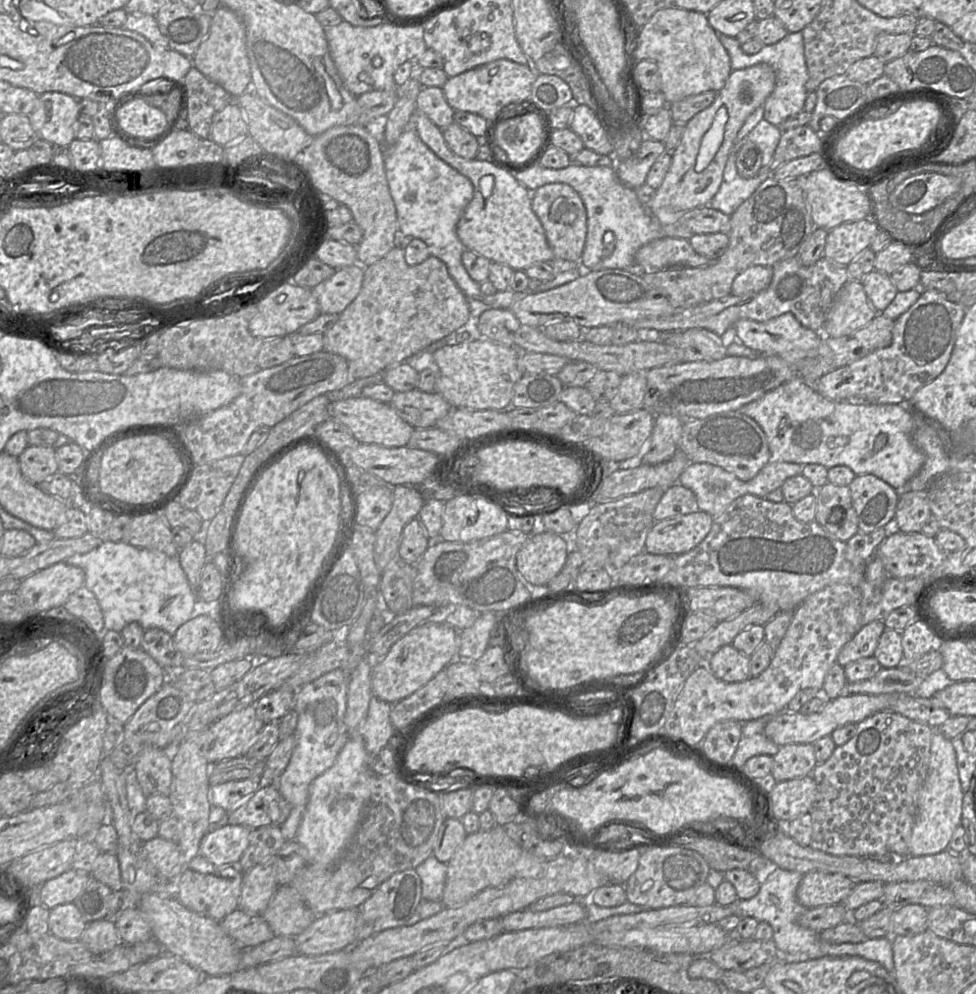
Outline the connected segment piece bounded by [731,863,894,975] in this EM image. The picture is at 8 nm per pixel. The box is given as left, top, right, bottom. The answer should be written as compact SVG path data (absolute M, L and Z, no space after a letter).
M772 866L761 879L759 892L749 900L737 899L731 904L731 915L752 917L767 922L773 929L773 941L785 959L818 959L822 957L859 956L882 965L894 975L893 950L890 937L866 939L860 943L830 944L820 938L820 933L802 927L798 918L807 910L797 900L797 888L803 874Z

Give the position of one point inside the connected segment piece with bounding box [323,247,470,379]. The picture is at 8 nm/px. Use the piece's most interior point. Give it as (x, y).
(400, 310)

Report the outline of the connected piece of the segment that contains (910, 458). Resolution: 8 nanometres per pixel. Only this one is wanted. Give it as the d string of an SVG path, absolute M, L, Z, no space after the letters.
M794 378L743 405L738 411L756 421L764 431L771 461L821 464L828 469L843 465L849 467L855 475L872 474L897 491L905 489L925 462L925 455L912 442L916 416L908 405L836 402L821 396L810 383Z

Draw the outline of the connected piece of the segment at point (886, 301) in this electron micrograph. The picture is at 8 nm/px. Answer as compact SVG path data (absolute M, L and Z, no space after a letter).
M875 269L862 278L861 284L877 313L884 311L898 292L890 275Z

